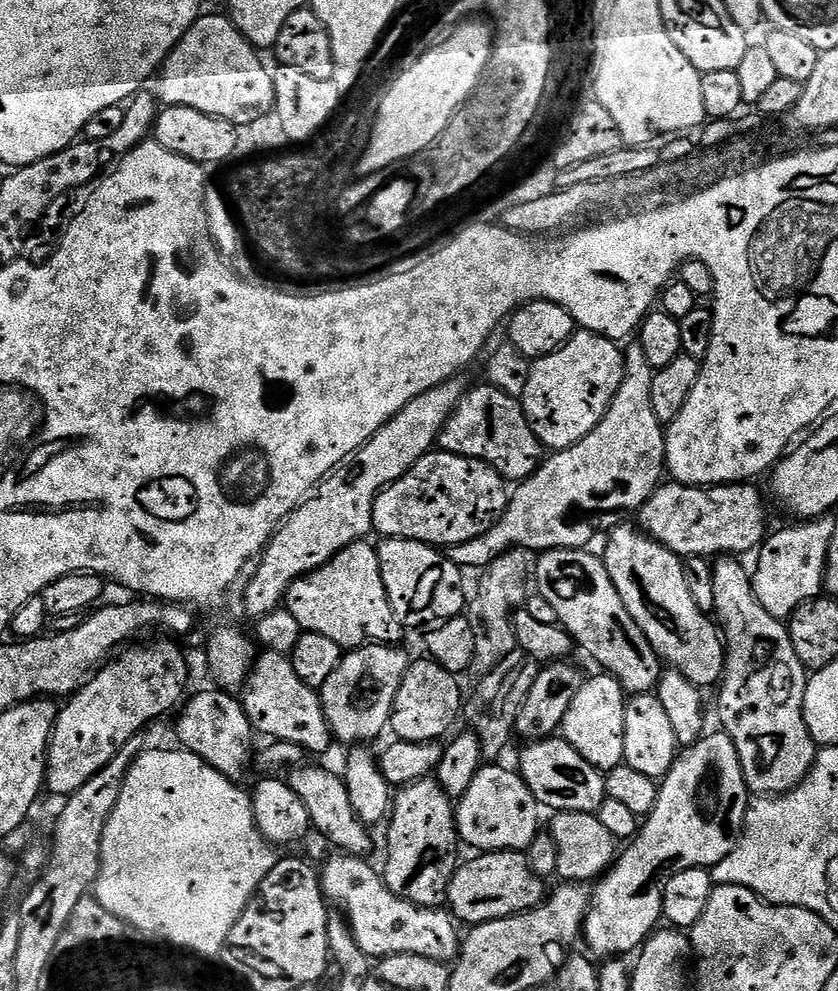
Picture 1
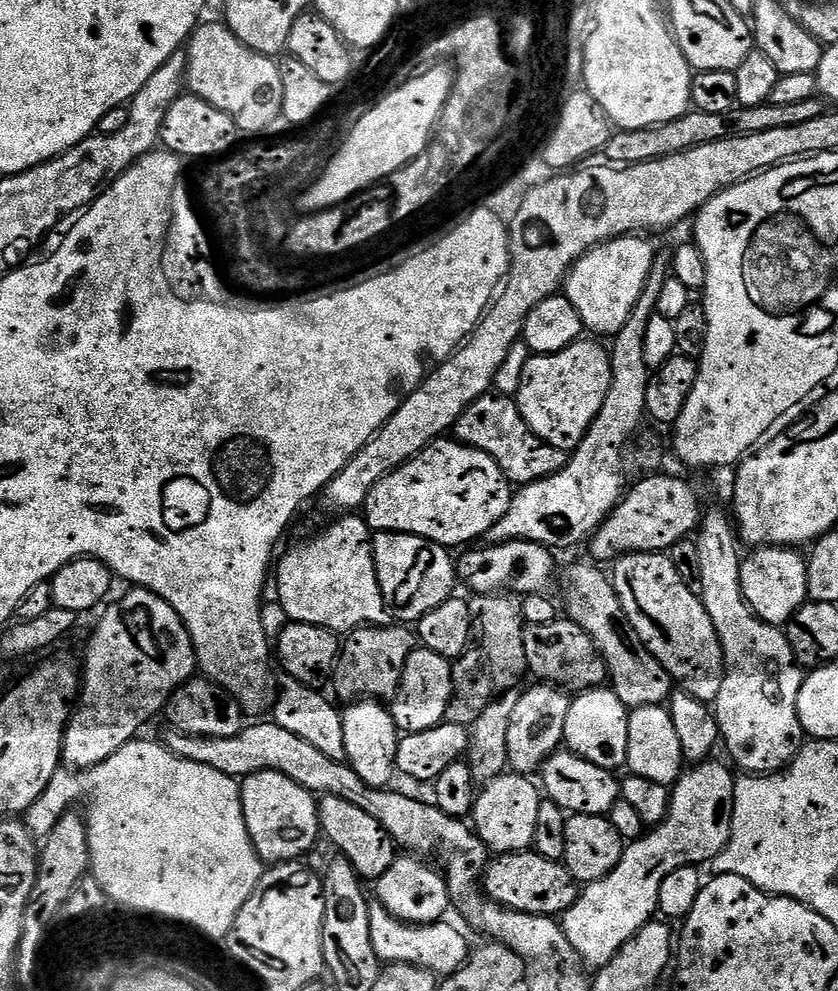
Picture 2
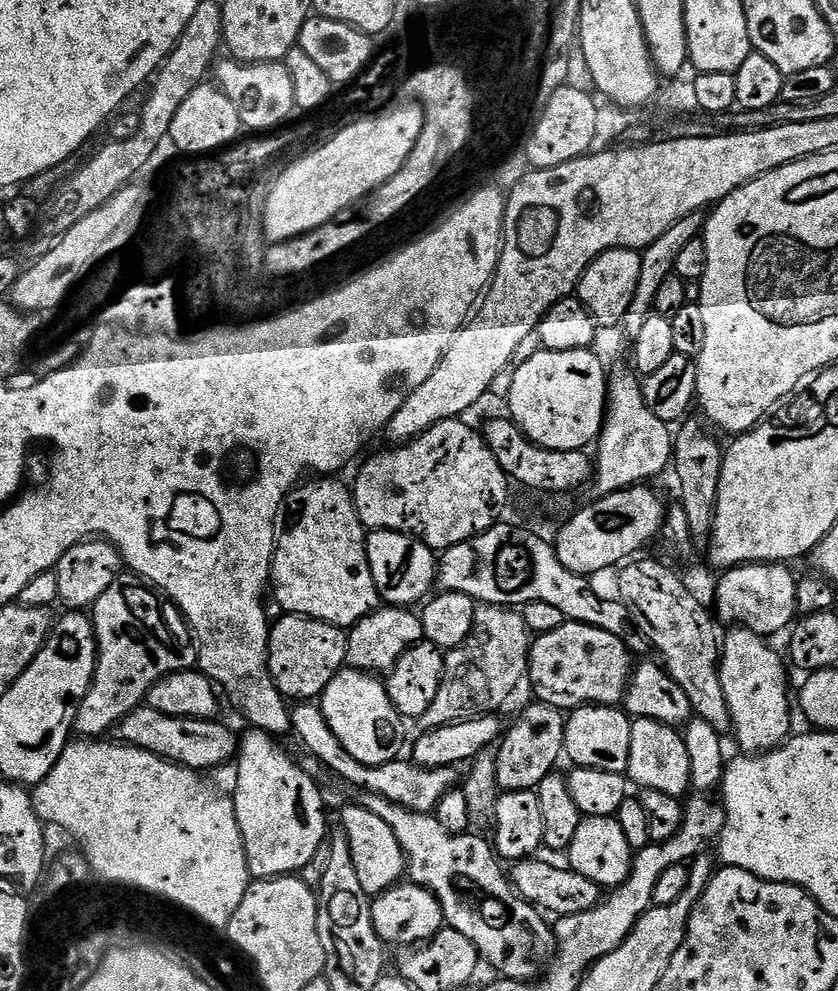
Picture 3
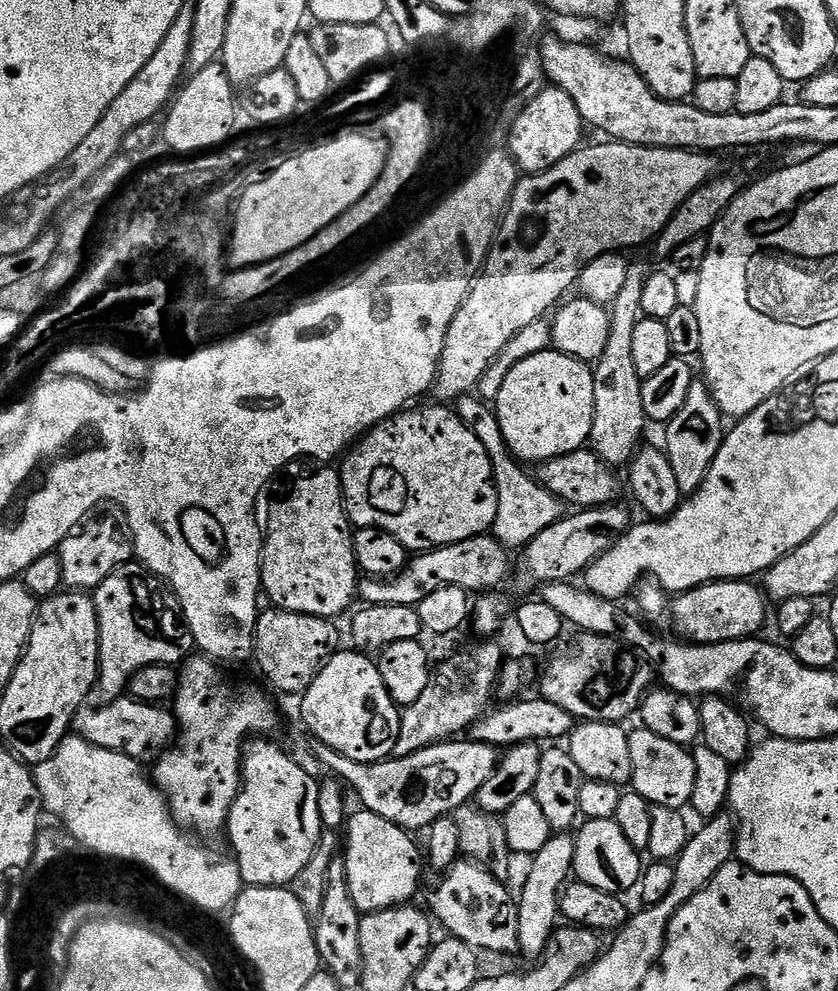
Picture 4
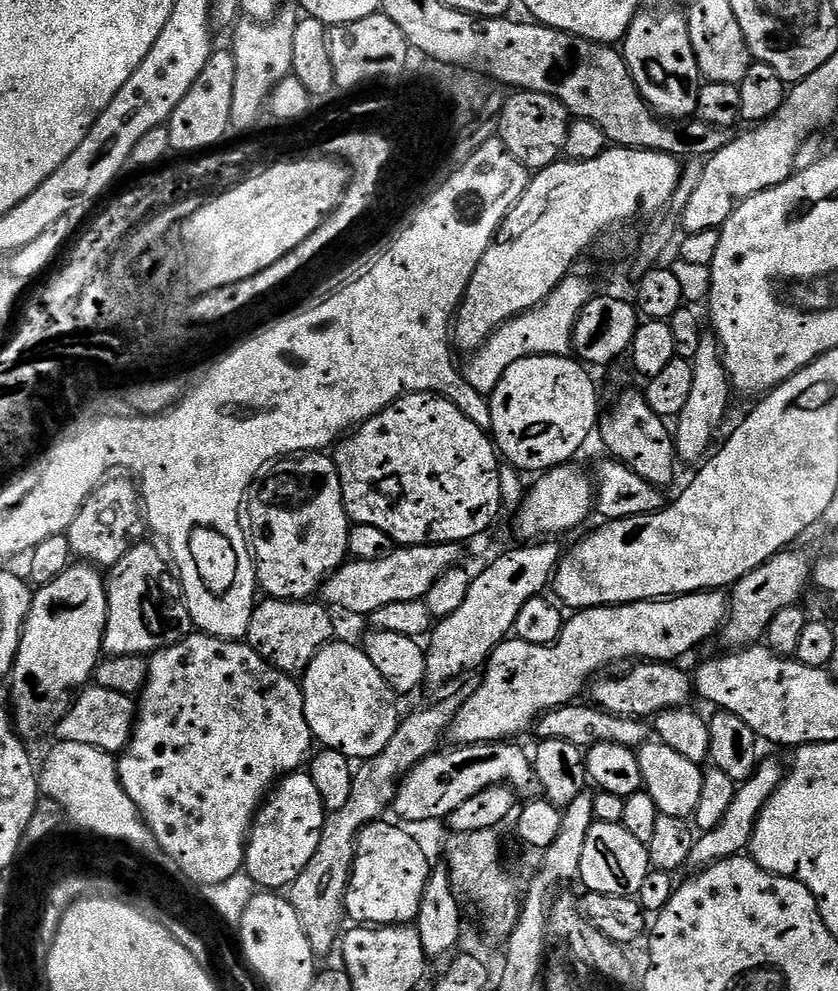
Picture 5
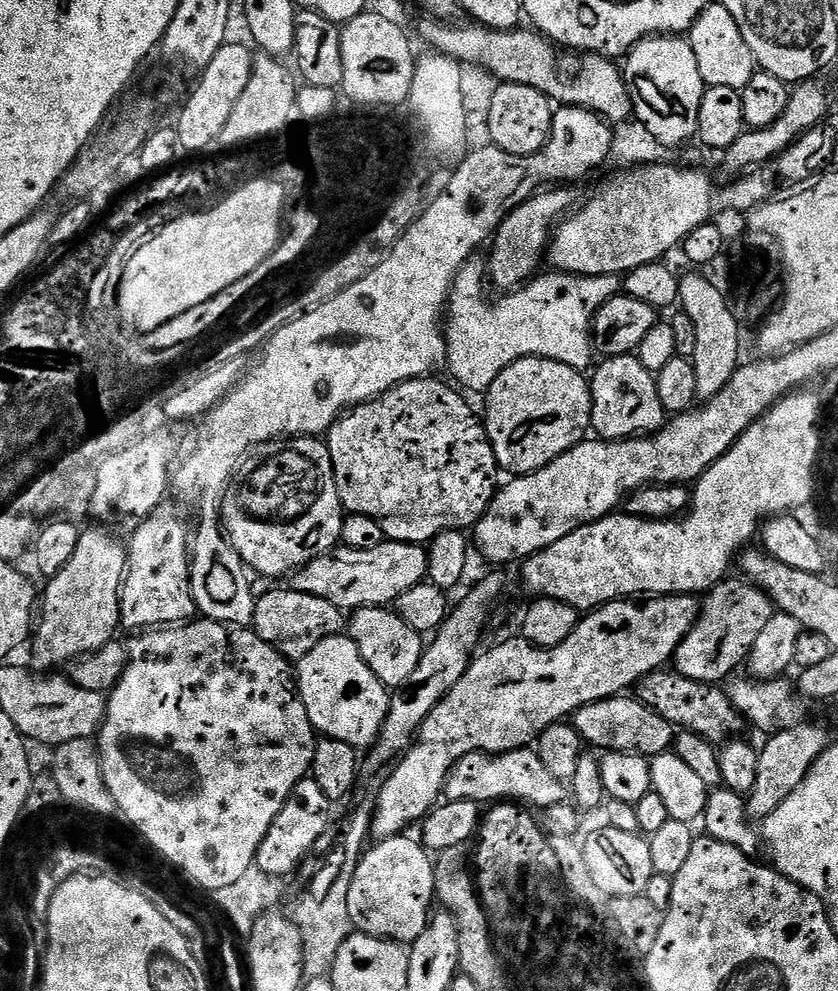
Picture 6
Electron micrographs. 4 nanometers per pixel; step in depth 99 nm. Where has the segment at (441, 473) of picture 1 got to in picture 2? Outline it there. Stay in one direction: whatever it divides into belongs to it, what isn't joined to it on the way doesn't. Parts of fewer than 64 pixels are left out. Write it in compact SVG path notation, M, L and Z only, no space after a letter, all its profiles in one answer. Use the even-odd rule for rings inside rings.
M441 438L441 439L438 439L435 442L433 442L433 444L430 445L429 448L423 448L422 451L420 451L415 456L414 459L407 460L407 462L405 462L405 464L403 464L401 468L395 468L394 471L388 472L384 477L382 477L381 480L379 480L379 482L377 482L376 485L370 490L370 494L366 498L366 502L364 503L364 506L362 509L362 515L363 515L364 519L368 521L368 527L372 529L373 533L377 533L377 532L405 532L406 534L410 534L411 536L421 536L422 538L426 538L427 540L429 540L430 542L434 542L435 544L443 544L445 548L452 550L452 549L455 549L455 547L454 547L455 544L468 544L469 543L468 545L471 545L473 542L476 542L476 541L471 542L471 540L476 540L479 538L479 536L480 536L480 539L487 537L489 530L492 529L492 527L495 526L496 523L498 523L498 521L501 520L502 517L504 517L504 515L506 514L506 510L510 506L510 502L512 501L513 495L514 495L513 485L508 483L507 478L505 478L505 476L504 476L504 472L498 466L498 462L494 462L494 458L490 458L490 454L482 454L482 450L478 450L477 448L472 448L468 444L462 444L462 443L460 443L459 440L457 440L455 438Z

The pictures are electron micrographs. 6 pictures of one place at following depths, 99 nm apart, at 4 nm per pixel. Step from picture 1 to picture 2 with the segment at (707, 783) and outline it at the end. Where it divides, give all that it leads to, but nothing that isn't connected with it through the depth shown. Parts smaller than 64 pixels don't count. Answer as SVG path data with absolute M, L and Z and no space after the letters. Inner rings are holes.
M705 762L689 767L671 789L672 801L667 818L639 840L631 841L620 855L618 866L614 866L614 870L601 880L585 883L574 906L562 913L562 927L566 938L585 965L596 970L605 968L616 957L618 950L622 950L626 942L630 942L650 923L658 912L658 890L662 890L662 881L673 870L707 865L718 854L722 854L726 842L730 842L737 777L732 776L733 769L727 763L712 763Z

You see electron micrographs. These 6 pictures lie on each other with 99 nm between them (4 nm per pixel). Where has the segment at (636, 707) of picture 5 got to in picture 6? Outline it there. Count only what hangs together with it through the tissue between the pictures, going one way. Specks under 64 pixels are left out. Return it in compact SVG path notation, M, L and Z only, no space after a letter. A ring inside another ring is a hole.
M661 670L646 674L634 688L635 699L643 702L654 714L666 718L674 726L689 732L696 732L711 744L720 746L725 742L739 737L746 720L740 715L723 687L715 684L694 682L685 676L679 676L674 670Z

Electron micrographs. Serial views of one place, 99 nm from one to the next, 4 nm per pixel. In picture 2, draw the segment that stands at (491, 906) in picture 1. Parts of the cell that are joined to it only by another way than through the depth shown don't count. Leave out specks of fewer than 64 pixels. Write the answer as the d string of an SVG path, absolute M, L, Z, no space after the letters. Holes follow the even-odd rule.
M534 850L497 855L485 868L482 877L482 891L489 900L501 904L504 908L512 908L516 912L525 912L531 916L559 917L570 906L574 906L580 890L581 885L568 867L561 861L542 858Z

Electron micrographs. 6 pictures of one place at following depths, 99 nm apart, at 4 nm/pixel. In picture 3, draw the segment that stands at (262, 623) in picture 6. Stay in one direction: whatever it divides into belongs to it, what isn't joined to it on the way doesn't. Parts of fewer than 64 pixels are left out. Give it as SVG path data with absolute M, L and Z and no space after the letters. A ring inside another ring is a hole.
M281 615L281 620L268 630L268 673L272 685L289 702L312 702L324 695L326 686L348 662L348 632L337 624L327 624L309 616Z

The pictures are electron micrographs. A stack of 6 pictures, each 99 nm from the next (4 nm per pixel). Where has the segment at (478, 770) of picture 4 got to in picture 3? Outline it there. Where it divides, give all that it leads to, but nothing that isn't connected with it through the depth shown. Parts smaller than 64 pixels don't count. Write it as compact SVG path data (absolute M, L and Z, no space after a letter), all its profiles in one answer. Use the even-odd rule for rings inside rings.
M297 703L291 709L291 714L292 732L304 743L305 753L308 756L318 758L321 766L325 769L328 767L334 775L341 776L350 787L360 788L361 793L378 794L403 808L409 808L415 812L431 813L438 801L447 792L451 792L457 783L458 772L455 767L420 768L417 764L413 764L404 758L397 758L378 766L360 764L358 758L354 758L354 754L350 754L344 749L342 742L338 742L334 730L328 728L328 723L322 714L319 703Z

